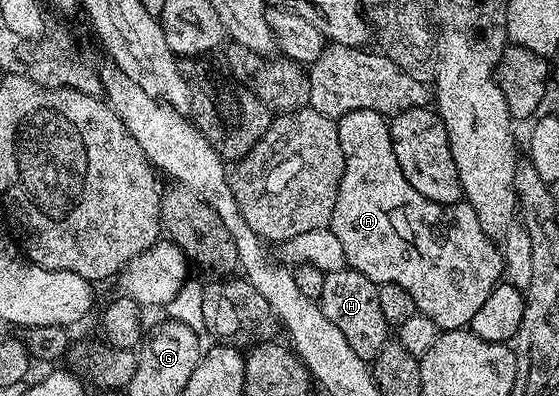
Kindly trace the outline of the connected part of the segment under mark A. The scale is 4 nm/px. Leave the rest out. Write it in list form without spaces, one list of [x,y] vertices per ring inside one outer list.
[[[356,109],[342,115],[337,124],[346,160],[329,228],[340,237],[349,270],[364,273],[364,277],[379,285],[391,283],[408,289],[412,301],[416,301],[418,314],[427,315],[439,332],[469,328],[480,305],[488,301],[492,289],[503,278],[503,252],[499,244],[484,233],[480,217],[476,217],[476,209],[470,203],[437,203],[412,189],[400,169],[400,161],[396,161],[396,153],[392,153],[387,116],[372,109]]]

